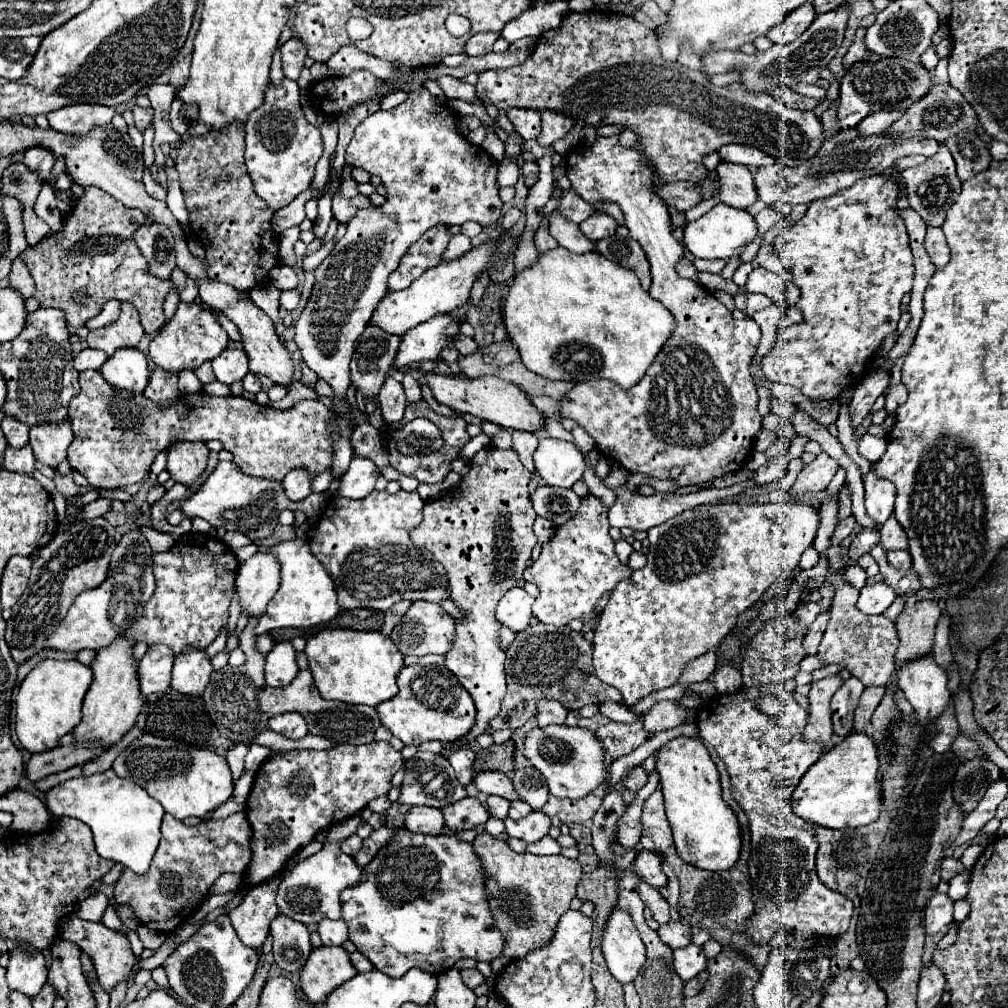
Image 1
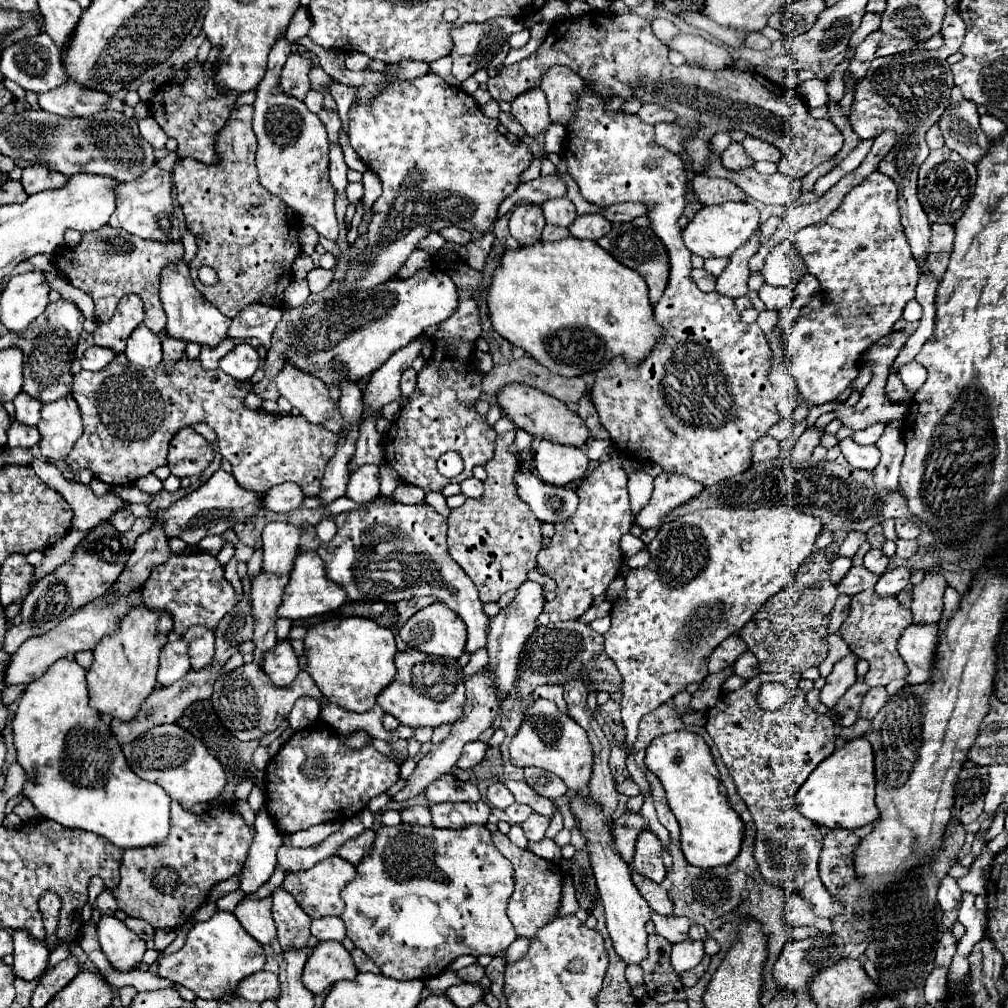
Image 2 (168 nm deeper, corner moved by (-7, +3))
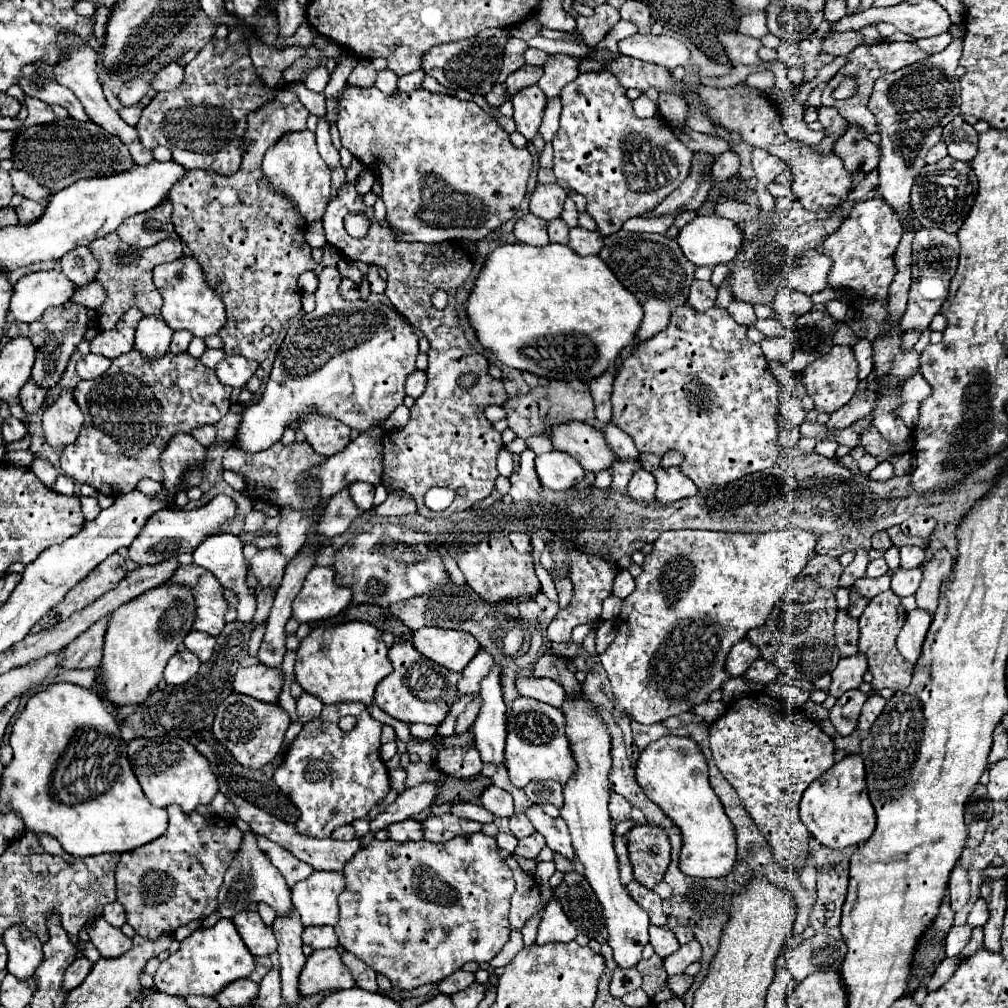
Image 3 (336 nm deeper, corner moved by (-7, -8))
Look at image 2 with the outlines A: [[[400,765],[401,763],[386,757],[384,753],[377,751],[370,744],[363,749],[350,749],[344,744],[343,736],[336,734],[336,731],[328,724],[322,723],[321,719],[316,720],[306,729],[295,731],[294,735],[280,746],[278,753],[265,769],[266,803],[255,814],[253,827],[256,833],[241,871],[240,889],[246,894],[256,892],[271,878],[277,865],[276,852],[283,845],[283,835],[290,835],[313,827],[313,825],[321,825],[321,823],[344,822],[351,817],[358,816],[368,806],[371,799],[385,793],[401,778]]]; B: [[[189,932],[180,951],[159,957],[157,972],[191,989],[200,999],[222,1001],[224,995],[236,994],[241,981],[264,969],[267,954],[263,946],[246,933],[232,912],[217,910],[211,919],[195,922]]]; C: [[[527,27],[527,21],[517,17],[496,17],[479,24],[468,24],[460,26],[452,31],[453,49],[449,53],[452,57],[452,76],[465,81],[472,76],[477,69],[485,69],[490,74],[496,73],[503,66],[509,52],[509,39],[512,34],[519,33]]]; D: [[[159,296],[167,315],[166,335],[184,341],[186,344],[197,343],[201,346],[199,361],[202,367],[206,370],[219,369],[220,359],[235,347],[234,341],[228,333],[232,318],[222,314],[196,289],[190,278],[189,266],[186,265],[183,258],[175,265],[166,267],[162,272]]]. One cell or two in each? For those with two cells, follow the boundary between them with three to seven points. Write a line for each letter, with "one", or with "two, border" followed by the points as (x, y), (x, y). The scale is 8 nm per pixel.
A: two, border (264, 807), (275, 827), (283, 834)
B: one
C: one
D: two, border (229, 336), (226, 336), (213, 347), (201, 346)

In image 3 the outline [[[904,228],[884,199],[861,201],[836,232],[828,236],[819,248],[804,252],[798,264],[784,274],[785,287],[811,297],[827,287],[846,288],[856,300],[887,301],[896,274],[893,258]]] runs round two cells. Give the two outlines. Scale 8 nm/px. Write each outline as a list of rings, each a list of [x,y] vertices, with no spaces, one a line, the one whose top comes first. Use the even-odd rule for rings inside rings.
[[[870,199],[856,204],[848,218],[842,221],[840,228],[817,248],[833,261],[828,275],[829,287],[846,288],[855,295],[856,300],[887,301],[896,274],[893,258],[904,228],[896,212],[885,203],[884,199]]]
[[[813,249],[804,252],[798,264],[795,265],[791,271],[787,271],[787,273],[784,274],[785,287],[812,297],[814,294],[829,287],[828,275],[831,272],[832,265],[833,261],[820,252],[820,250]]]

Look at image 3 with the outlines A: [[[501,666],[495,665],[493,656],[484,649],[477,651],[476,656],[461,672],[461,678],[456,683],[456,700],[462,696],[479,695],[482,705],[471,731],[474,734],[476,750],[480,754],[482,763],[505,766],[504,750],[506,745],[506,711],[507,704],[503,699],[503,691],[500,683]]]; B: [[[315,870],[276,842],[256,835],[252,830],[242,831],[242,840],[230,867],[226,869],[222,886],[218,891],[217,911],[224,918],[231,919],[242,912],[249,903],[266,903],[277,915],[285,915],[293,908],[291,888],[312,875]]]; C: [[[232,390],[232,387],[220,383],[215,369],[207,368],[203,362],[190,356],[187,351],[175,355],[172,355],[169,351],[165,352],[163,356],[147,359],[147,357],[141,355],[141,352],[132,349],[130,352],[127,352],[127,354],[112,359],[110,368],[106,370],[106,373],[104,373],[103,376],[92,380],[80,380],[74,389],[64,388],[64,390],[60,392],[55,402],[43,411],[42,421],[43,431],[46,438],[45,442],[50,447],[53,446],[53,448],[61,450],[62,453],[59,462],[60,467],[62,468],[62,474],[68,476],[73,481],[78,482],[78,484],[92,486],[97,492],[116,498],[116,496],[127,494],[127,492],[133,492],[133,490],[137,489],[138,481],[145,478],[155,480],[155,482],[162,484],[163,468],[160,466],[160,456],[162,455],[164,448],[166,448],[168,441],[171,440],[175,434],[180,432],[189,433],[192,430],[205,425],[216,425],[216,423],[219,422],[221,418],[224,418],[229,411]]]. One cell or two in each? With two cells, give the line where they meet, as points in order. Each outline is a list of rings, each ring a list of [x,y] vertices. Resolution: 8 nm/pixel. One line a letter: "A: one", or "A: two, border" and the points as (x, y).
A: two, border (494, 664), (480, 681), (479, 694)
B: two, border (257, 835), (259, 848), (267, 856), (290, 889)
C: two, border (73, 389), (73, 397), (83, 415), (82, 425), (75, 439), (60, 449)

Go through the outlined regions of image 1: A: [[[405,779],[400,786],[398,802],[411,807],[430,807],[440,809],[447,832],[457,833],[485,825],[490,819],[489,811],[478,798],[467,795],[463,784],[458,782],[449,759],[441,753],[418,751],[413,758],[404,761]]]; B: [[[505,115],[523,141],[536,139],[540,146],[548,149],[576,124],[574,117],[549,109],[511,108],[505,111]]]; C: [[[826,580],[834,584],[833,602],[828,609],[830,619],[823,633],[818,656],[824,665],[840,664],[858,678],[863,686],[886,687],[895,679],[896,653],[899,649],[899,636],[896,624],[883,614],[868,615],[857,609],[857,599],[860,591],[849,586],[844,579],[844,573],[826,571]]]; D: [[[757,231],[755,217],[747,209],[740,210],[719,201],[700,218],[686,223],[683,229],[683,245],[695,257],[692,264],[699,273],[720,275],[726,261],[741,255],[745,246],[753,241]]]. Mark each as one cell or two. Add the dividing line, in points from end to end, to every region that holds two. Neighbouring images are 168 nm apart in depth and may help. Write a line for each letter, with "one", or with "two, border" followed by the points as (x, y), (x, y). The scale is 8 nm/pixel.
A: two, border (467, 796), (453, 801), (440, 809)
B: two, border (540, 111), (541, 128), (539, 135), (535, 138)
C: one
D: two, border (695, 258), (721, 258), (725, 261)

